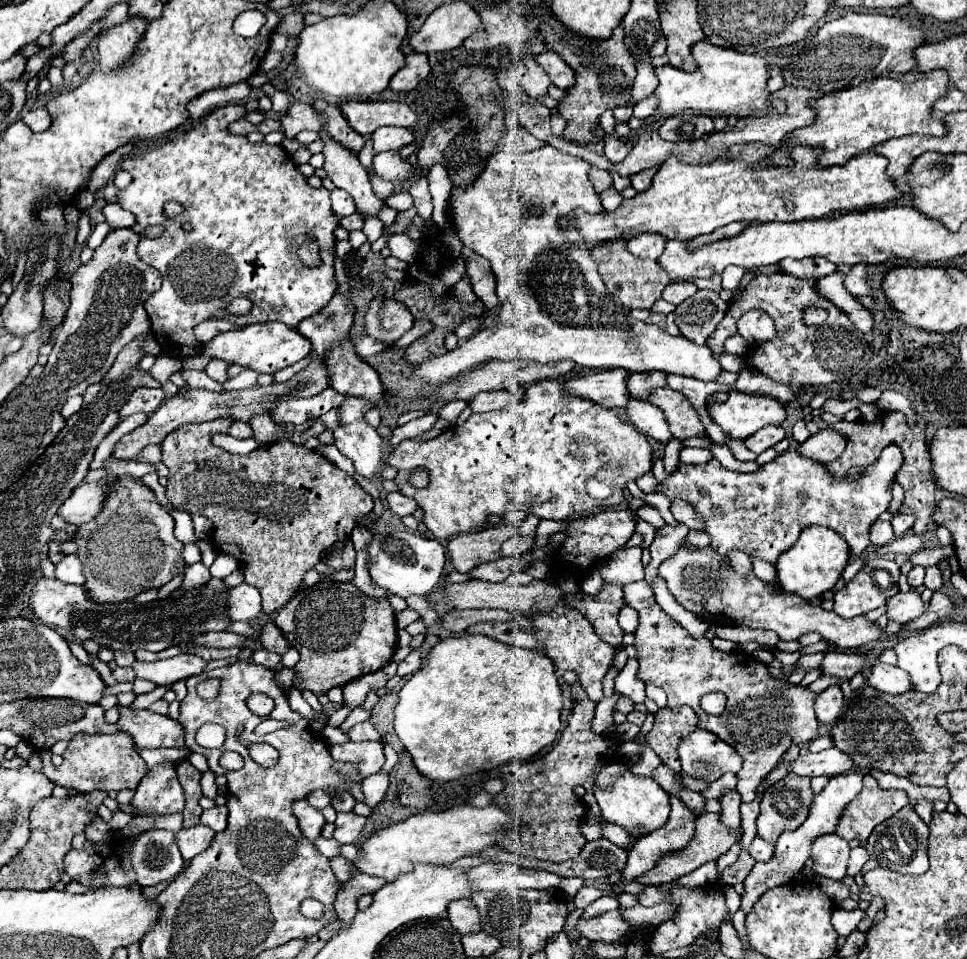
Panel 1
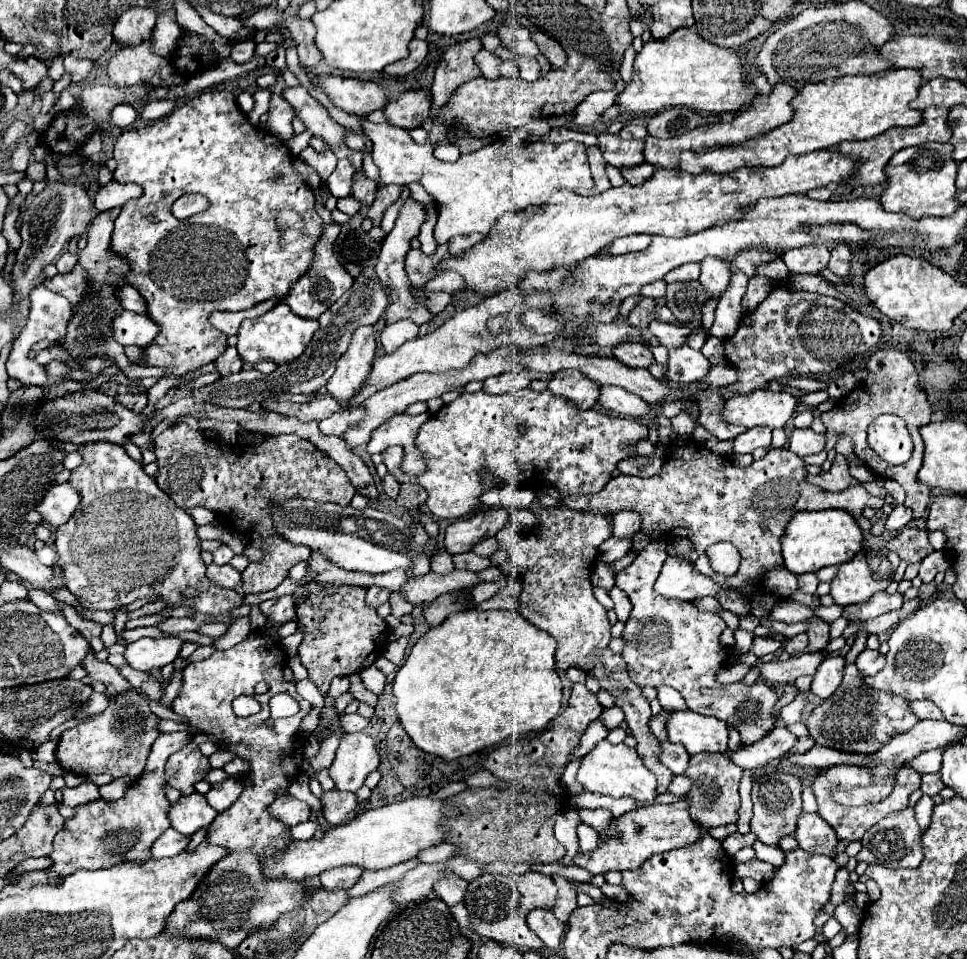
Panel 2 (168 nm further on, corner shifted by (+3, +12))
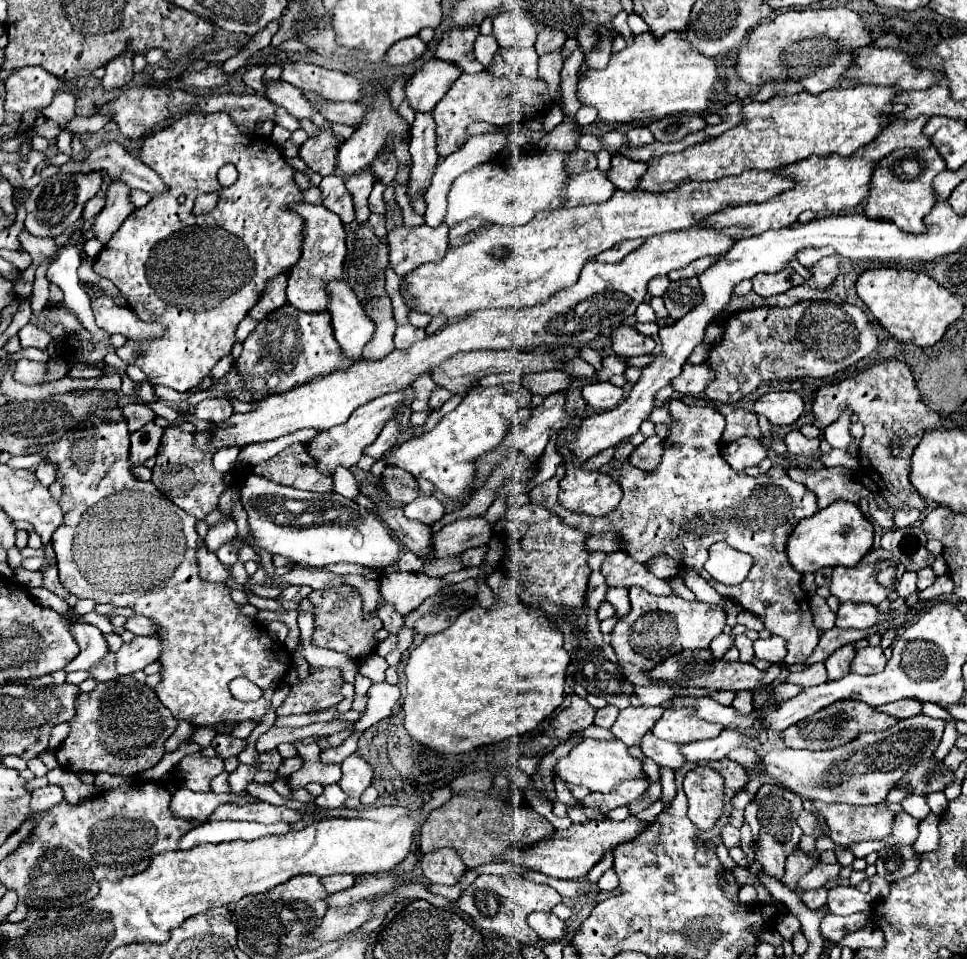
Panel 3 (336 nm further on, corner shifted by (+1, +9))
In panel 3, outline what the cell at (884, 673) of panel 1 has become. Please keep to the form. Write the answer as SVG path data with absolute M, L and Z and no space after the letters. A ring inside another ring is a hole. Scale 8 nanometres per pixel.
M864 647L856 653L850 669L852 673L858 675L872 675L872 673L880 673L886 665L886 657L882 653L882 647Z

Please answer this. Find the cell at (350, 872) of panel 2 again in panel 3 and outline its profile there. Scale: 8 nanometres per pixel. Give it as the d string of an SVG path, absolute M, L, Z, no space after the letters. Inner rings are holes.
M330 875L330 877L324 877L320 879L324 889L328 889L328 893L338 893L342 889L348 889L356 883L356 877L354 875Z

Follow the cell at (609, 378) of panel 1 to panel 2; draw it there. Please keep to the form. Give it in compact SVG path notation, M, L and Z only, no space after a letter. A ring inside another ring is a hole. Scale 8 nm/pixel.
M564 370L560 374L556 372L548 384L548 390L554 396L562 396L574 402L580 410L592 408L598 400L598 384L584 378L584 374L578 370Z

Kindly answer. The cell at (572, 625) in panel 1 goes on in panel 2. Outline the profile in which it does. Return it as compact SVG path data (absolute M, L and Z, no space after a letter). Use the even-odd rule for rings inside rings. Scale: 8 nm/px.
M532 502L528 506L532 514L538 518L538 526L526 532L516 546L512 546L508 562L522 574L522 592L520 592L520 614L538 626L540 630L546 630L556 642L556 660L558 662L570 662L572 666L578 666L582 670L594 668L594 656L598 650L604 650L610 642L610 622L606 616L606 608L594 598L592 584L590 584L590 568L594 566L598 554L598 546L612 536L612 522L610 516L592 514L592 512L578 512L568 510L564 506L542 506L538 502Z

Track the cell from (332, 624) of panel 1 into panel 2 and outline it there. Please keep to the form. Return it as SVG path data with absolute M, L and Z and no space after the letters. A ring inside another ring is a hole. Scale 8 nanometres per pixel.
M308 584L308 590L310 596L306 600L298 598L296 602L298 626L304 632L304 640L298 648L298 654L322 696L328 696L332 678L362 672L364 668L372 666L376 658L386 650L388 624L376 614L374 608L366 606L366 590L362 586L334 586L324 590L316 588L316 584Z

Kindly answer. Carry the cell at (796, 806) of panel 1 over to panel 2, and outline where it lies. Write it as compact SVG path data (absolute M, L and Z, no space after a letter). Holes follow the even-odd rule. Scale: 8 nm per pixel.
M772 772L772 774L764 774L764 776L756 778L754 788L752 788L754 816L750 820L750 828L758 836L758 840L762 840L768 846L778 846L782 836L794 832L796 820L802 812L800 794L802 794L802 782L800 782L800 778L796 778L792 774Z

